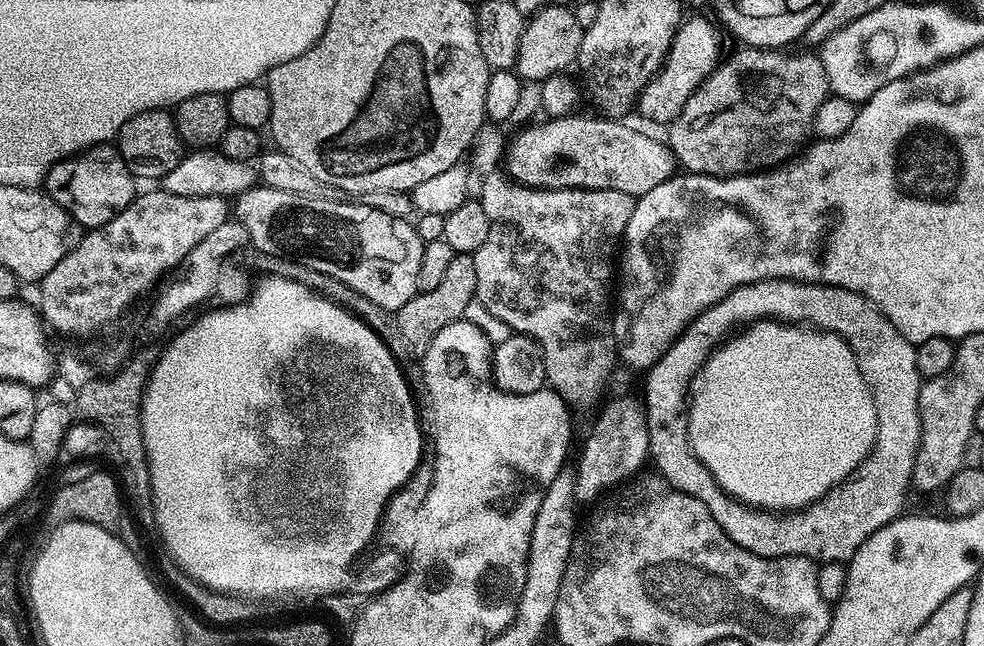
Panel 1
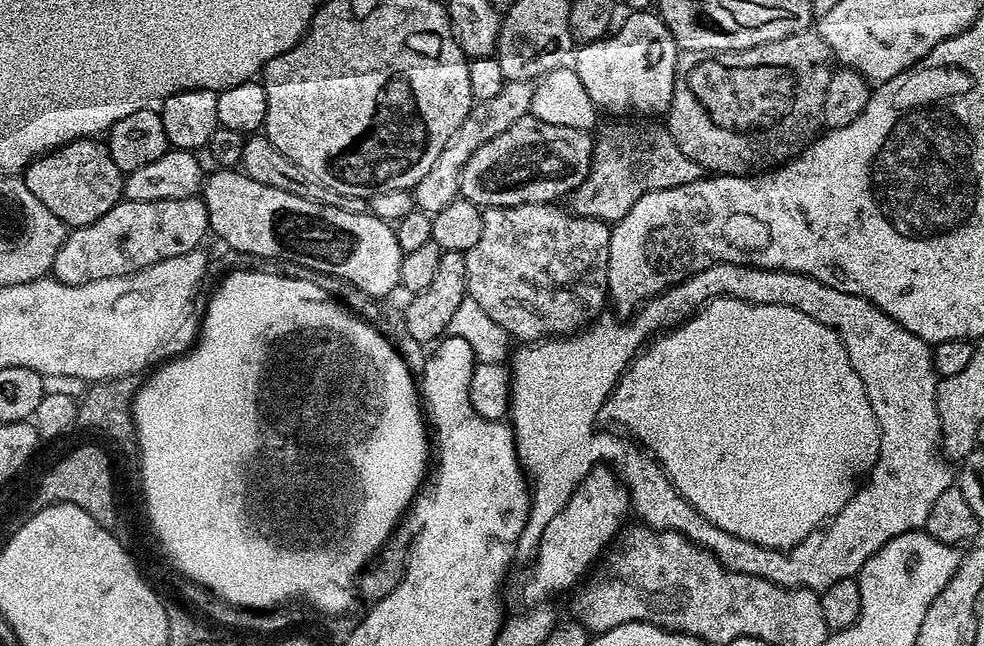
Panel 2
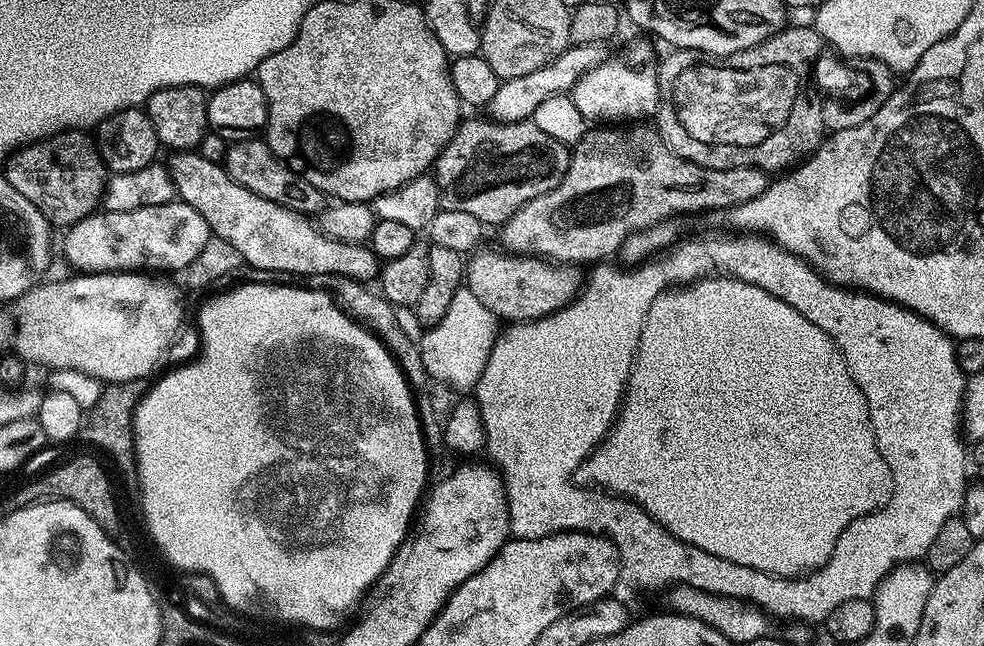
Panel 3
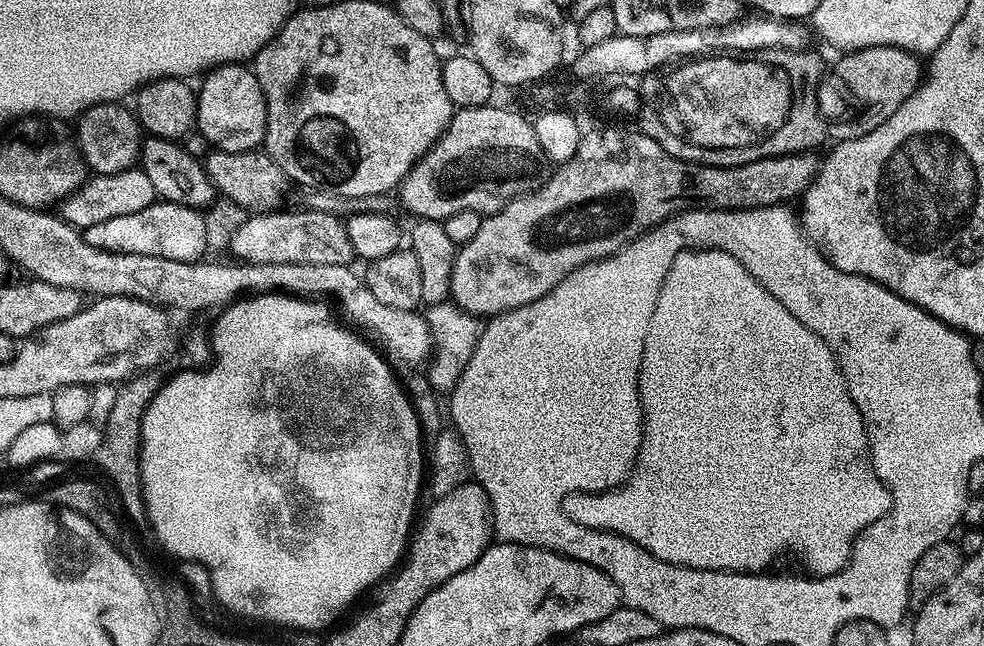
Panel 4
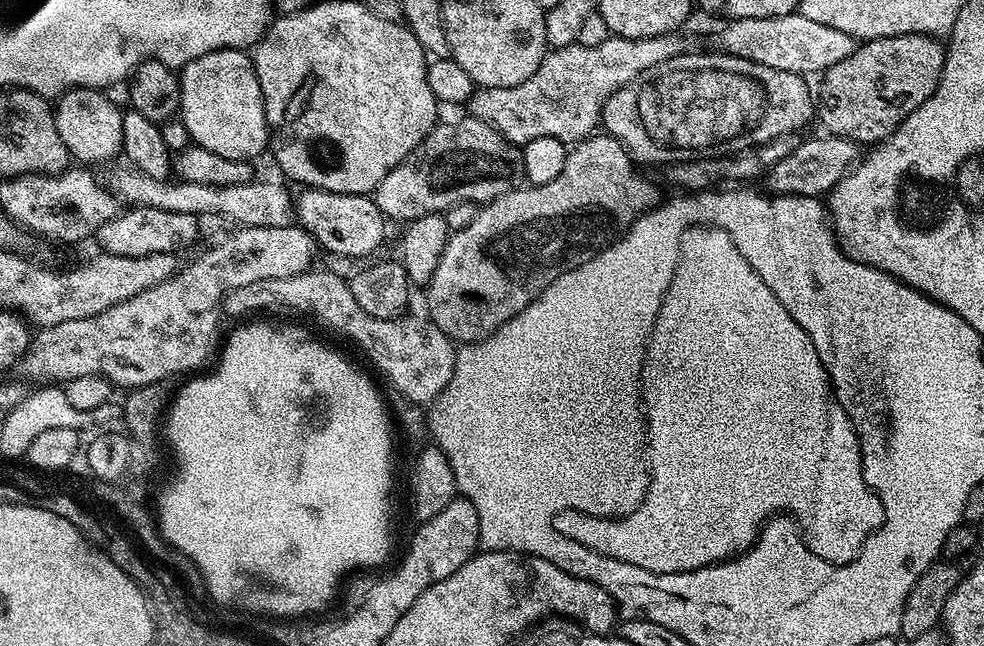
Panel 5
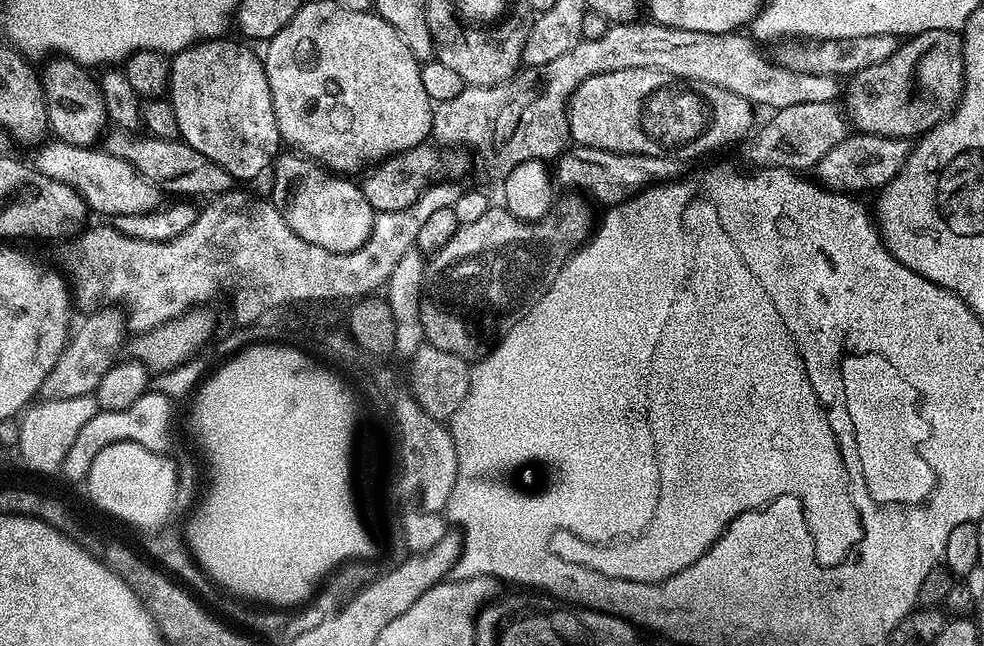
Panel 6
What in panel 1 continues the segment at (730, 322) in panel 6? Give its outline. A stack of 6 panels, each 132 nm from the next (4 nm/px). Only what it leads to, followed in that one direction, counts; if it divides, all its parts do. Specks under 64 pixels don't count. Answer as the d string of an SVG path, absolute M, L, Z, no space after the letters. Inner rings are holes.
M771 318L757 320L743 330L729 335L723 343L713 348L708 358L712 361L712 439L702 437L698 440L688 440L688 445L727 496L747 504L749 508L775 514L793 513L808 507L815 500L821 500L828 495L831 488L837 488L844 483L849 474L871 454L874 442L878 438L878 410L874 406L874 394L862 370L858 370L858 362L850 346L838 334L826 332L823 328L815 326L801 326L796 322L781 322Z

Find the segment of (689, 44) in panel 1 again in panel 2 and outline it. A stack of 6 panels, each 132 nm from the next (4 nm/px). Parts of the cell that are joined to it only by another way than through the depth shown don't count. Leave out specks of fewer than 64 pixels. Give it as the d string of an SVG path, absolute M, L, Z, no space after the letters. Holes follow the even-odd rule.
M655 11L632 12L609 35L601 40L581 44L574 52L574 67L578 78L582 78L582 86L586 86L586 94L595 102L601 113L613 112L613 117L620 118L623 112L641 112L644 118L660 118L672 105L676 67L680 61L681 49L670 30Z

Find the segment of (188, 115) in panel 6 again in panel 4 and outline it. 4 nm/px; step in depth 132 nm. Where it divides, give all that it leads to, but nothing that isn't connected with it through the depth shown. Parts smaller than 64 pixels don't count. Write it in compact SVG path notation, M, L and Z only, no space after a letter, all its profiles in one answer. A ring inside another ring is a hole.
M243 63L222 64L211 69L198 84L196 128L221 152L251 152L264 143L266 98L255 71Z

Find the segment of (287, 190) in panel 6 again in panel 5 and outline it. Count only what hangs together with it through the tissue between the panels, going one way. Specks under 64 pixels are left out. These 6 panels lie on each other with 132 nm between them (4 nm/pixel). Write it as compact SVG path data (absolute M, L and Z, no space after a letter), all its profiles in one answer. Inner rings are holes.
M305 187L304 192L295 197L295 219L301 228L313 236L321 249L326 248L333 256L368 256L380 248L384 240L384 224L386 218L378 210L375 199L371 195L355 196L354 194L338 194L323 192L320 188Z

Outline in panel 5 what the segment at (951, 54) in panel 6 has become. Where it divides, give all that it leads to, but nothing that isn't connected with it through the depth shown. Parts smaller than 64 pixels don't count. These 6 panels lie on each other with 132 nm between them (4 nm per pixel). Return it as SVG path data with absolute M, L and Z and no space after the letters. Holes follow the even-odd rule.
M922 32L914 34L898 34L896 36L896 48L898 48L898 58L894 66L886 68L886 96L894 98L900 96L902 104L882 104L876 108L864 108L862 114L856 114L854 110L834 110L830 116L826 116L826 122L830 120L830 134L839 136L844 140L853 140L860 136L857 145L875 146L889 136L900 123L905 120L910 113L918 110L922 102L926 102L934 94L934 90L940 85L942 70L944 69L945 45L937 37L926 36Z

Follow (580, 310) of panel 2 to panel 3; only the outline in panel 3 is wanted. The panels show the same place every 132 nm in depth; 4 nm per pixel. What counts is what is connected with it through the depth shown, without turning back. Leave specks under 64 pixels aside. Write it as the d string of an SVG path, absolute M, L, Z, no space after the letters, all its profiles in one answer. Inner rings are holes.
M508 250L484 251L477 251L467 261L466 286L482 306L501 321L540 320L571 304L581 291L582 276L580 280L580 272L576 269L579 267L575 263L553 262L536 254L513 254Z

